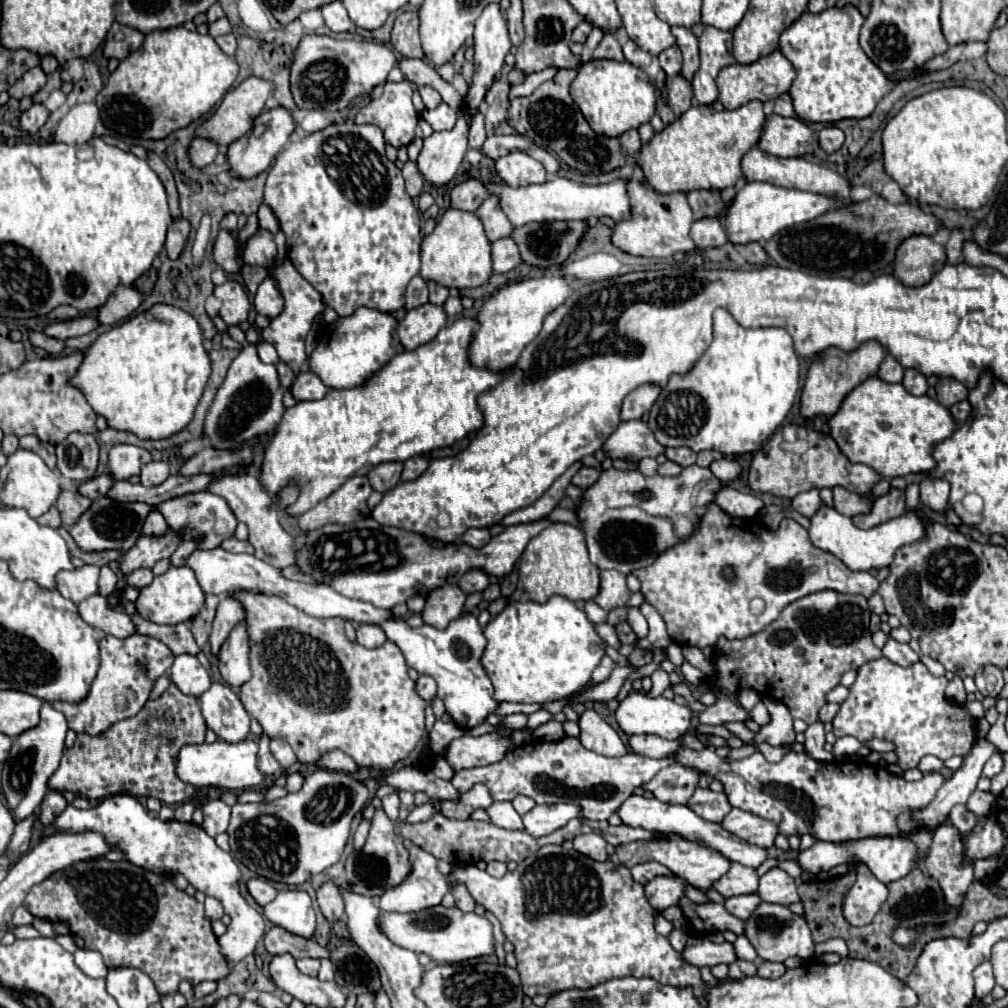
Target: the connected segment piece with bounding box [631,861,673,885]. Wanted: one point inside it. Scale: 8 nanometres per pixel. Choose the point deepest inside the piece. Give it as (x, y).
(644, 872)

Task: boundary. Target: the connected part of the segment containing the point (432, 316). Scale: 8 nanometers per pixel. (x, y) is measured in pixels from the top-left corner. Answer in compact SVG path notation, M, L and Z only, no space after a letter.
M425 303L417 309L411 309L399 321L399 327L397 327L399 343L407 351L417 349L419 345L433 341L445 323L447 323L447 315L443 313L441 307L433 303Z

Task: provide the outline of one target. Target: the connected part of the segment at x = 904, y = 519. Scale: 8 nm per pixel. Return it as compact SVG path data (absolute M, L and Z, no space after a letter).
M821 505L821 509L811 517L811 527L809 527L809 541L813 547L827 551L835 555L839 561L847 565L851 571L869 571L869 569L881 569L893 563L897 549L903 545L911 545L917 541L927 539L927 529L933 525L931 519L925 519L917 513L917 509L907 509L903 515L893 517L885 523L879 523L871 529L861 529L853 525L851 517L845 517L837 513L833 507Z

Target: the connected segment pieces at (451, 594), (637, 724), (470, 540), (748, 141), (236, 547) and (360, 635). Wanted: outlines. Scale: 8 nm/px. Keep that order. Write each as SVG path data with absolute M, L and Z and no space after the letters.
M443 585L427 595L425 617L423 621L435 629L447 627L451 619L457 619L463 613L467 595L457 585Z
M629 693L617 707L615 717L621 725L621 729L631 737L631 735L659 735L663 739L679 739L681 735L685 735L691 727L691 717L693 711L687 705L677 705L671 699L665 697L657 697L657 699L649 699L645 693Z
M467 529L463 535L463 541L471 547L483 547L483 543L489 543L489 539L489 529Z
M749 101L733 111L715 111L711 105L693 105L641 147L637 165L645 175L645 183L657 193L725 189L735 185L741 177L739 161L743 153L757 145L763 127L765 111L761 101Z
M229 537L221 543L221 549L231 551L231 553L253 553L253 547L249 545L249 541L239 541L235 537Z
M359 625L357 627L357 643L367 649L375 649L385 643L385 635L375 625Z

